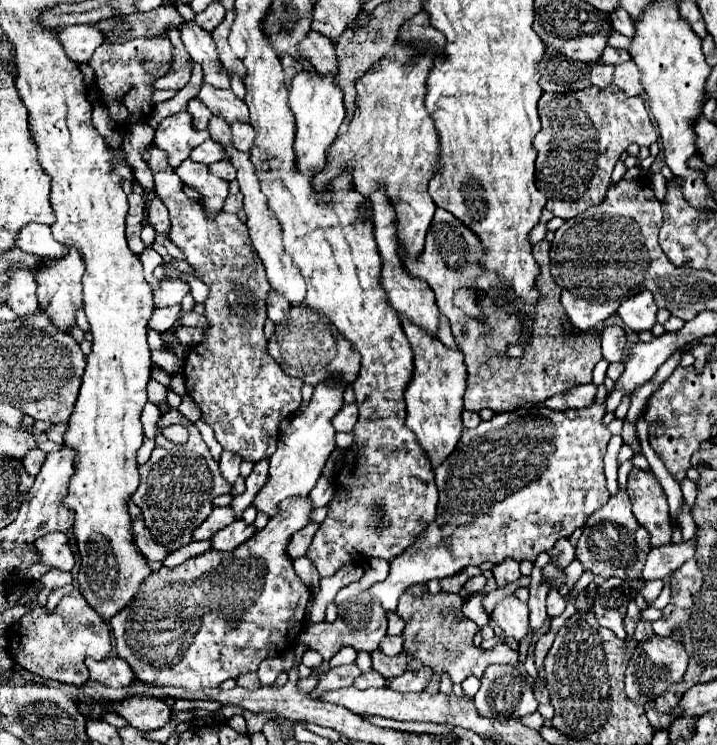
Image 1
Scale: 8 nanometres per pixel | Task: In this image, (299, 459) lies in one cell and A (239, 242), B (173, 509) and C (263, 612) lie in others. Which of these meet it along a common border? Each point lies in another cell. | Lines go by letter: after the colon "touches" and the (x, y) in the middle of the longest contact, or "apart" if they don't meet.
A: touches (276, 446)
B: apart
C: touches (286, 499)

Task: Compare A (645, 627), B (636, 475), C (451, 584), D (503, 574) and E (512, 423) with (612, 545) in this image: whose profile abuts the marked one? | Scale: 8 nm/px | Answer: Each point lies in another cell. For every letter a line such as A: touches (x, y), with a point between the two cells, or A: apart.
A: apart
B: touches (637, 519)
C: apart
D: apart
E: touches (597, 510)

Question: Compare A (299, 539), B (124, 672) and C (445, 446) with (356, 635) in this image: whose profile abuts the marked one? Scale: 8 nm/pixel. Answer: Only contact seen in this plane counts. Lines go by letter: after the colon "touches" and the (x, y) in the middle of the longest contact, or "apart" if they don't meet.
A: apart
B: apart
C: apart

